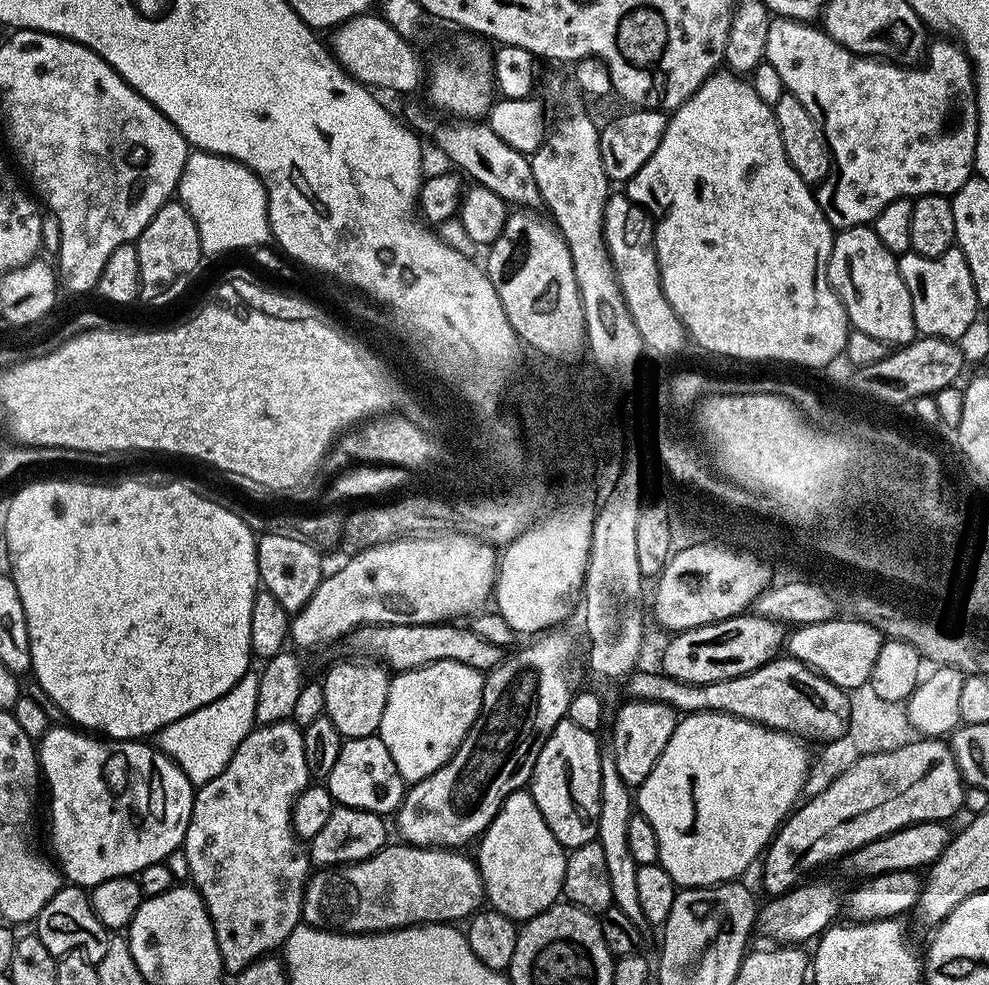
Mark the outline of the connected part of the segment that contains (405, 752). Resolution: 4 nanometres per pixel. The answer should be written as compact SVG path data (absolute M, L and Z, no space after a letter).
M449 660L391 677L378 735L386 742L386 750L390 750L390 758L394 758L394 766L398 766L398 774L405 782L439 773L440 767L461 751L466 734L480 714L484 682L478 669Z

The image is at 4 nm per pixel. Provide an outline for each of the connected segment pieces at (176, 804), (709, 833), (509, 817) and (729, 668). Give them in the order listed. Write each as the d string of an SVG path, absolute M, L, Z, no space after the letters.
M49 727L38 740L46 792L48 788L52 795L52 848L56 851L59 871L66 876L68 872L73 885L91 890L110 878L135 877L144 868L167 861L167 856L183 845L190 823L194 786L186 774L159 747L151 748L148 745L151 743L97 738L67 727Z
M709 710L685 715L670 734L670 742L666 742L666 750L662 750L654 770L650 770L650 774L639 784L638 791L635 793L634 804L639 815L644 816L646 822L650 822L650 826L654 830L654 838L658 838L658 854L660 855L658 863L666 870L666 874L670 874L670 878L681 889L711 888L714 884L726 884L743 877L740 875L755 860L757 863L758 857L771 844L772 837L776 835L776 829L788 819L805 791L805 780L808 778L809 765L807 759L804 760L795 751L797 741L788 733L779 730L771 731L769 736L763 734L759 729L751 728L751 722L751 720L741 720L740 717L732 715L731 712Z
M521 790L507 796L498 815L483 829L478 843L484 895L495 911L523 922L561 899L568 861L566 849L550 834L550 826L546 826L546 818L542 818L542 810L538 810L531 791Z
M751 614L728 617L701 628L686 629L671 637L673 640L665 646L664 657L661 658L659 667L663 675L683 684L723 684L726 680L735 681L740 676L749 676L756 668L761 668L763 664L767 664L778 656L782 648L780 630L782 630L781 625L775 620Z

